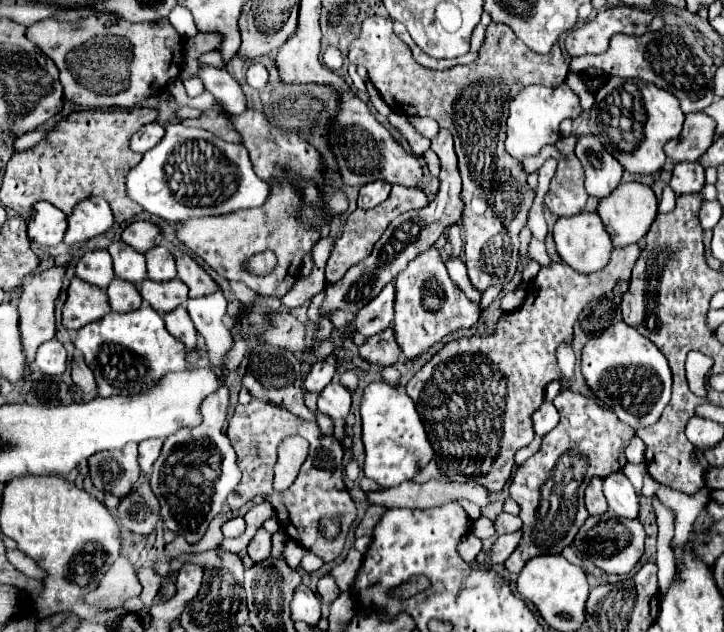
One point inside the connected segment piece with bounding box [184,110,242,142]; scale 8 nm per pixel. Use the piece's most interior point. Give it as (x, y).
(215, 122)

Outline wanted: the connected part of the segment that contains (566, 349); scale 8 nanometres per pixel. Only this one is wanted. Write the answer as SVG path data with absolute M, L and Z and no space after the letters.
M570 344L560 346L560 350L558 350L558 366L562 370L562 382L568 382L574 376L574 362L576 362L576 356L572 352L572 346Z

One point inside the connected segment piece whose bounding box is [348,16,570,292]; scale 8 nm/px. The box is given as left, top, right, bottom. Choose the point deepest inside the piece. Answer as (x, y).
(472, 100)

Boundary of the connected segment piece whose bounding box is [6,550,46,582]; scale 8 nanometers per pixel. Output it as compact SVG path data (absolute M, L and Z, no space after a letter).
M8 550L6 556L8 556L10 564L12 564L14 568L18 568L22 574L26 574L28 578L34 578L34 580L40 580L40 582L44 580L46 572L44 572L32 558L28 558L28 554L24 554L24 552L20 552L20 550Z

